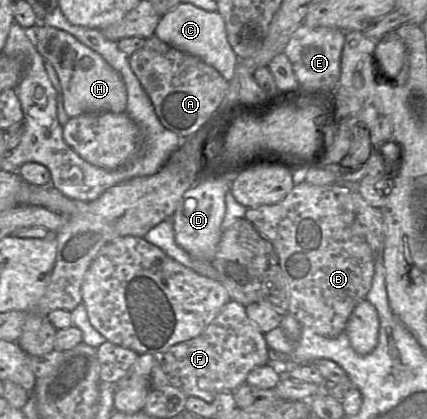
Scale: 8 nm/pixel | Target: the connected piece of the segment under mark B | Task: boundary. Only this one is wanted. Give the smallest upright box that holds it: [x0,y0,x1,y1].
[244,182,374,338]

